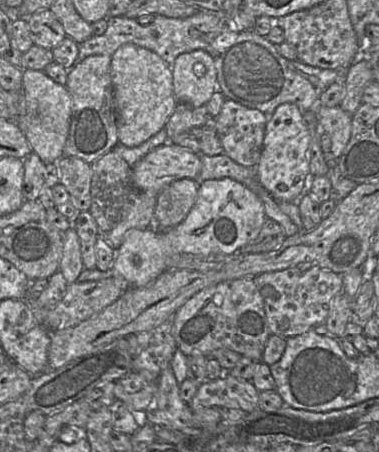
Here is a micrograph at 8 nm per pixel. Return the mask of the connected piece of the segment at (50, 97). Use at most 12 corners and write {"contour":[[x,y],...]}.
{"contour":[[23,70],[18,126],[44,164],[63,157],[71,119],[66,85]]}

